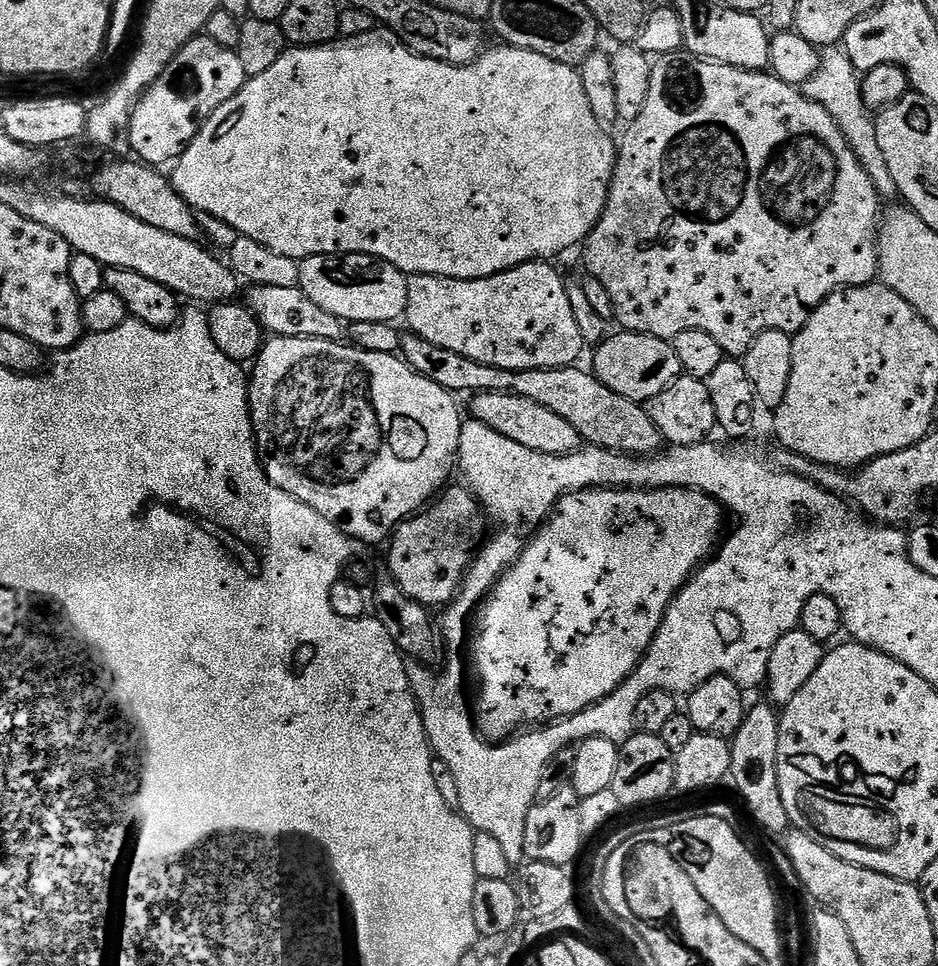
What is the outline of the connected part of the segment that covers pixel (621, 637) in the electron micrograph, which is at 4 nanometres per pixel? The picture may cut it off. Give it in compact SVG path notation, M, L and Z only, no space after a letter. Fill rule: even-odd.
M590 488L586 491L569 492L563 496L553 508L551 515L537 529L516 563L495 581L490 594L485 596L479 605L478 615L470 632L470 648L472 644L470 672L471 675L472 672L476 675L476 680L480 683L476 708L474 704L474 724L481 737L489 742L503 742L517 735L522 726L543 726L551 724L553 720L564 720L567 716L586 710L591 704L598 703L616 690L638 667L640 659L652 647L652 640L658 634L660 623L664 621L666 610L672 605L676 593L688 583L696 569L701 567L700 552L711 553L717 547L721 539L722 514L723 507L717 501L696 489ZM586 530L592 531L600 539L600 549L591 546L583 537Z

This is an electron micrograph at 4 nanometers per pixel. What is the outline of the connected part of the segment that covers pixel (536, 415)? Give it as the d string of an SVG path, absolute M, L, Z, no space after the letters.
M482 392L471 397L471 419L485 424L502 438L510 438L510 442L518 442L518 446L526 446L526 450L538 450L538 454L565 456L576 452L582 446L578 430L570 426L554 410L546 410L546 406L538 406L538 402L530 402L530 398L518 398L512 394L494 394Z

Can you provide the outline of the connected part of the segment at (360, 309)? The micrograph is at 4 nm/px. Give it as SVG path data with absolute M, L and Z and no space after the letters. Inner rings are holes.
M308 256L299 261L299 266L298 286L306 298L340 320L390 324L408 311L408 276L384 260L372 256Z

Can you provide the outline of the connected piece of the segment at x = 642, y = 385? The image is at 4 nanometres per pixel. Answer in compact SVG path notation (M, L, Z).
M620 330L617 333L617 336L609 335L601 344L595 345L596 357L590 365L594 375L606 386L610 386L614 394L643 402L666 390L666 386L670 386L681 376L678 354L674 354L669 341L637 332Z

